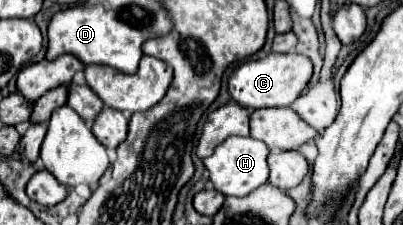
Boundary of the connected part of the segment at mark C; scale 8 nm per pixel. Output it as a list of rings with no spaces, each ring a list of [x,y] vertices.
[[[296,52],[288,54],[268,54],[258,60],[248,60],[240,64],[228,78],[228,94],[234,102],[244,106],[246,110],[256,110],[256,108],[280,108],[280,106],[290,106],[300,92],[306,88],[308,80],[312,76],[312,62]]]

